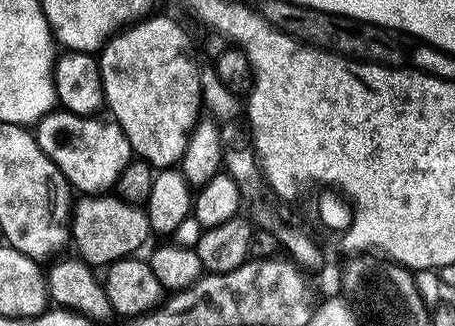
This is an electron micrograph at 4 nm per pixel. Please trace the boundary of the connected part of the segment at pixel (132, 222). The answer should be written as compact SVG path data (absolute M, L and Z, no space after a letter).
M85 195L73 206L71 214L71 245L77 249L76 256L86 265L101 269L116 261L136 254L137 249L151 237L149 216L140 205L132 205L116 195Z

